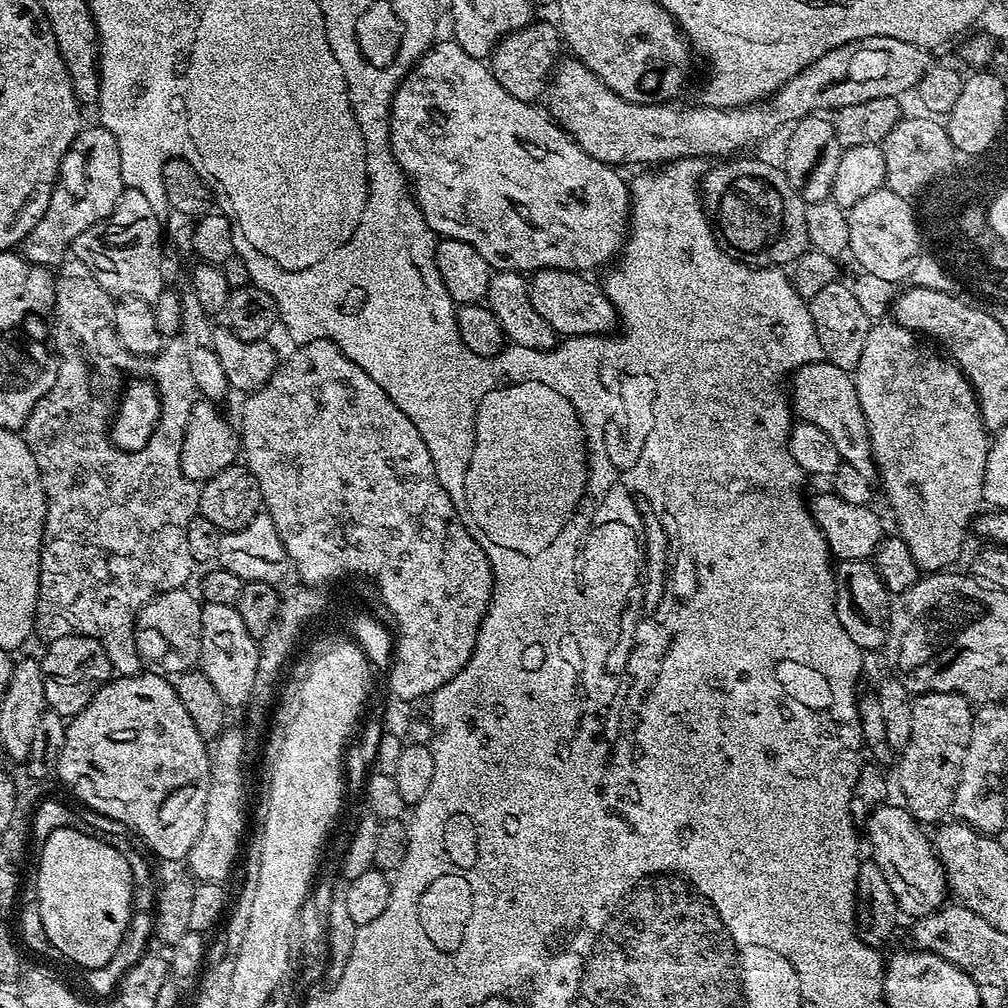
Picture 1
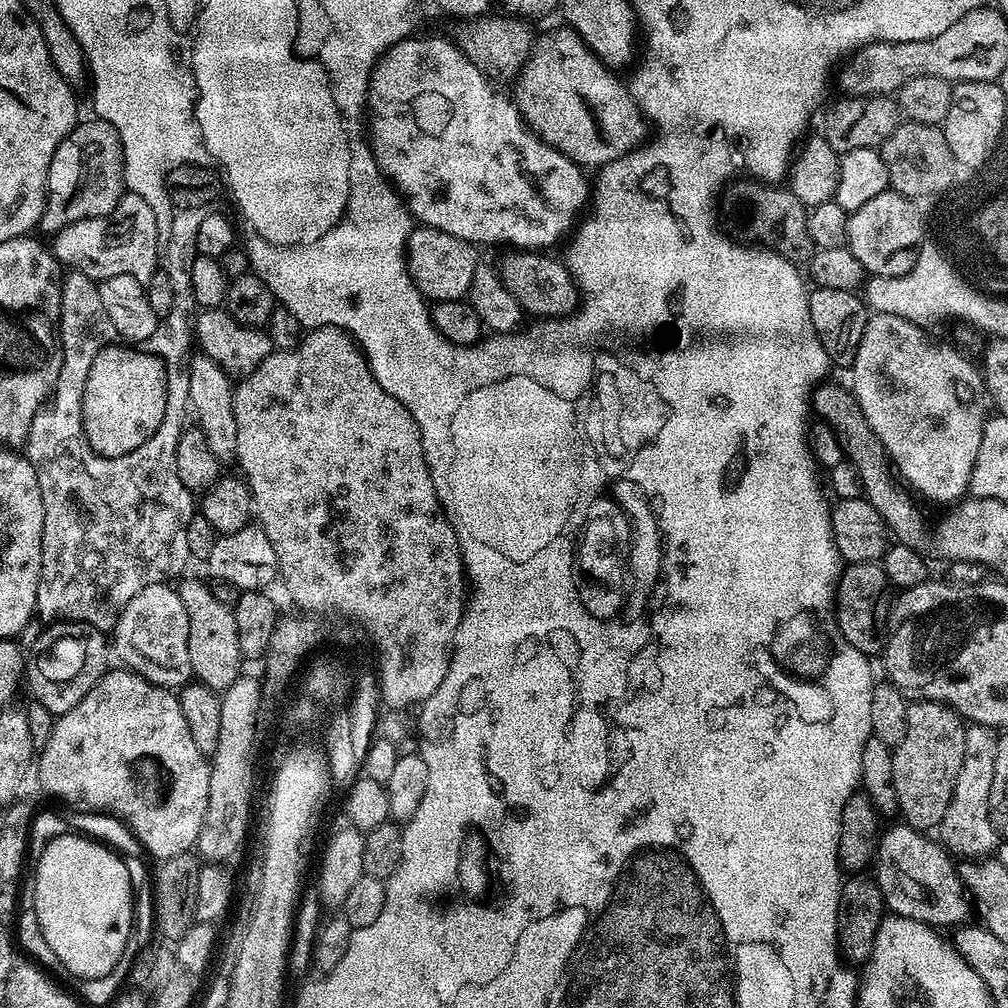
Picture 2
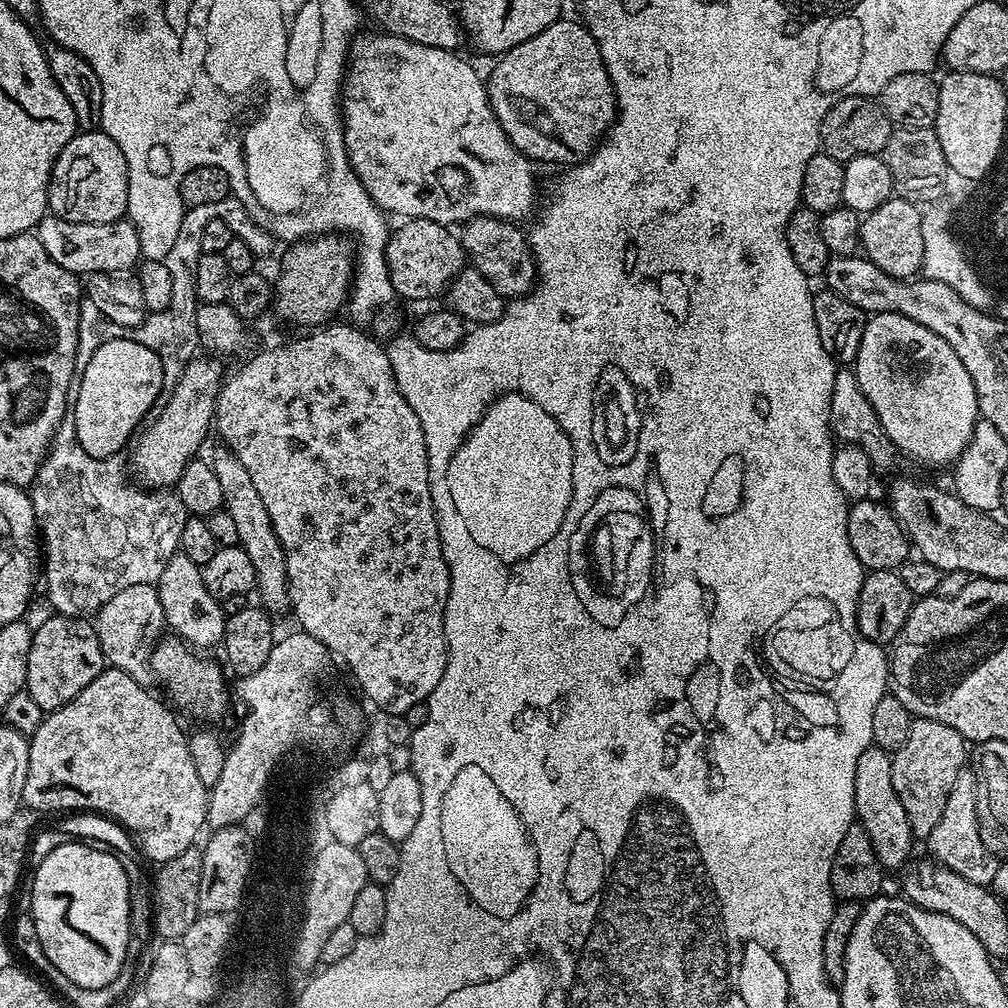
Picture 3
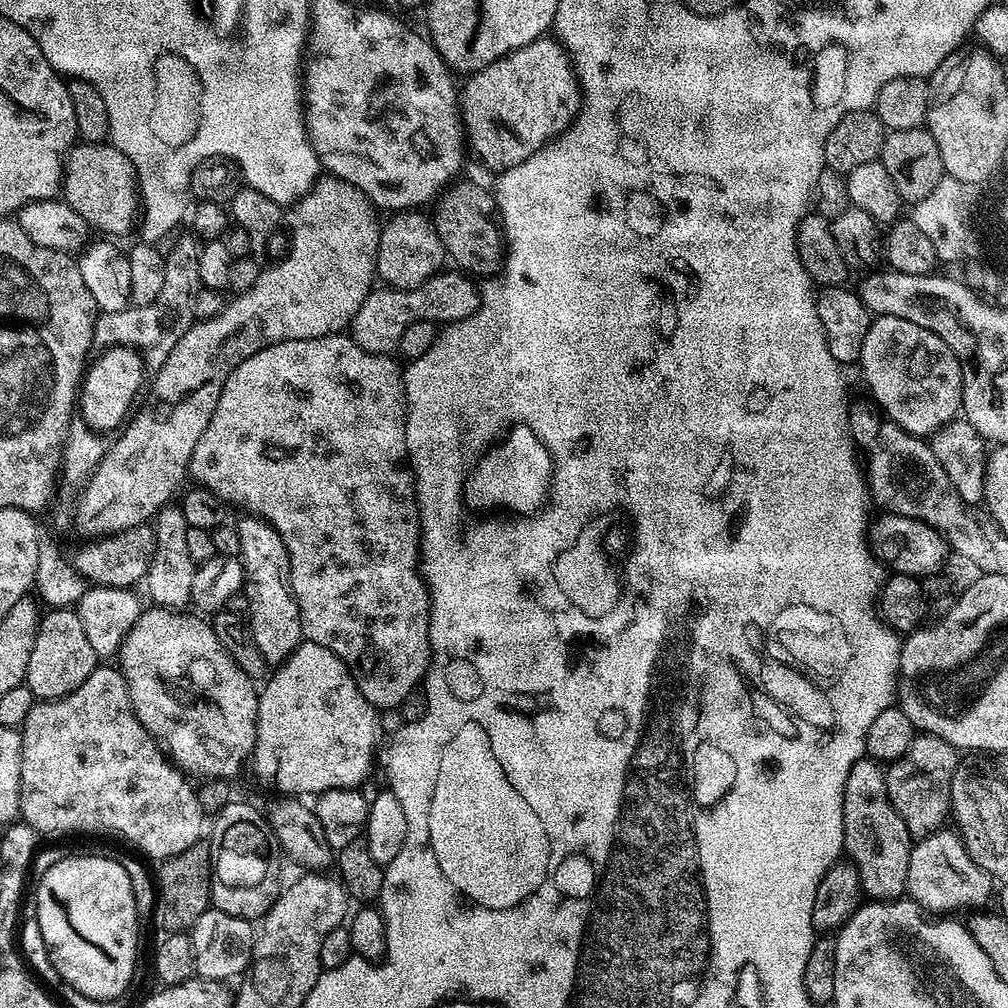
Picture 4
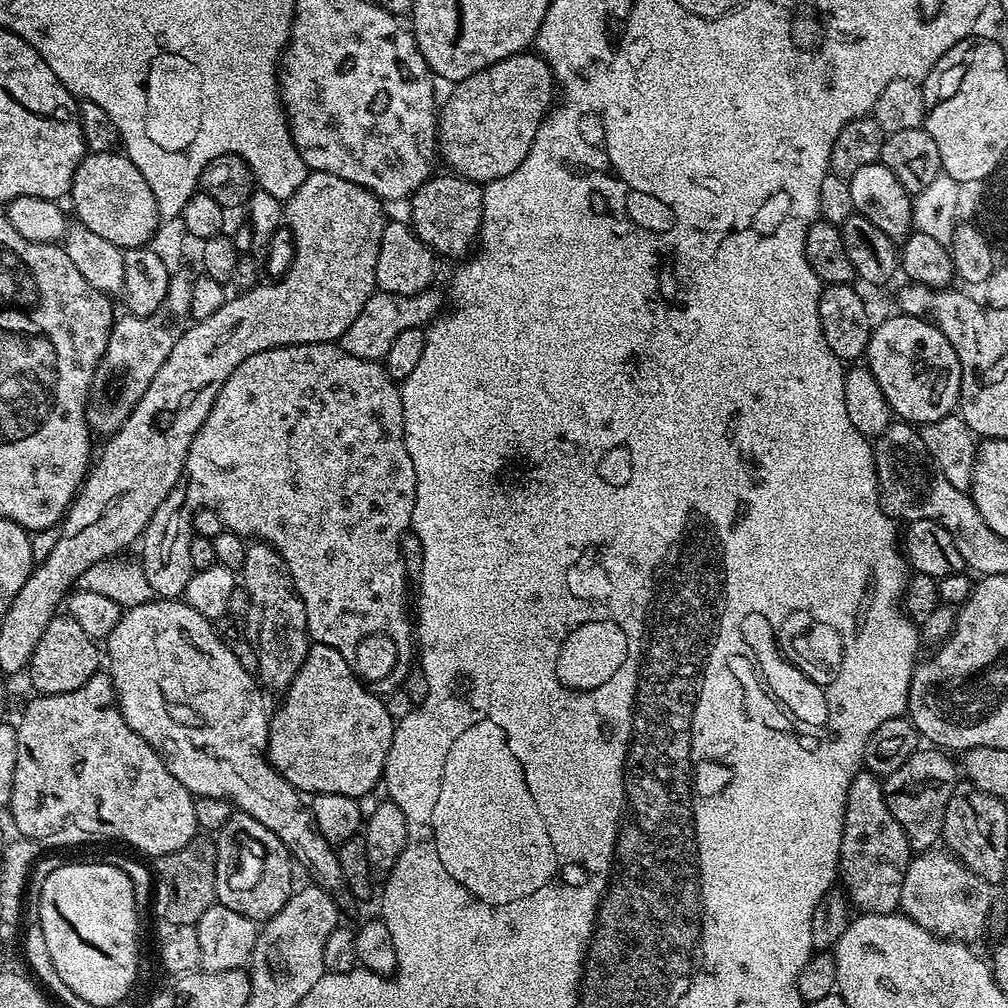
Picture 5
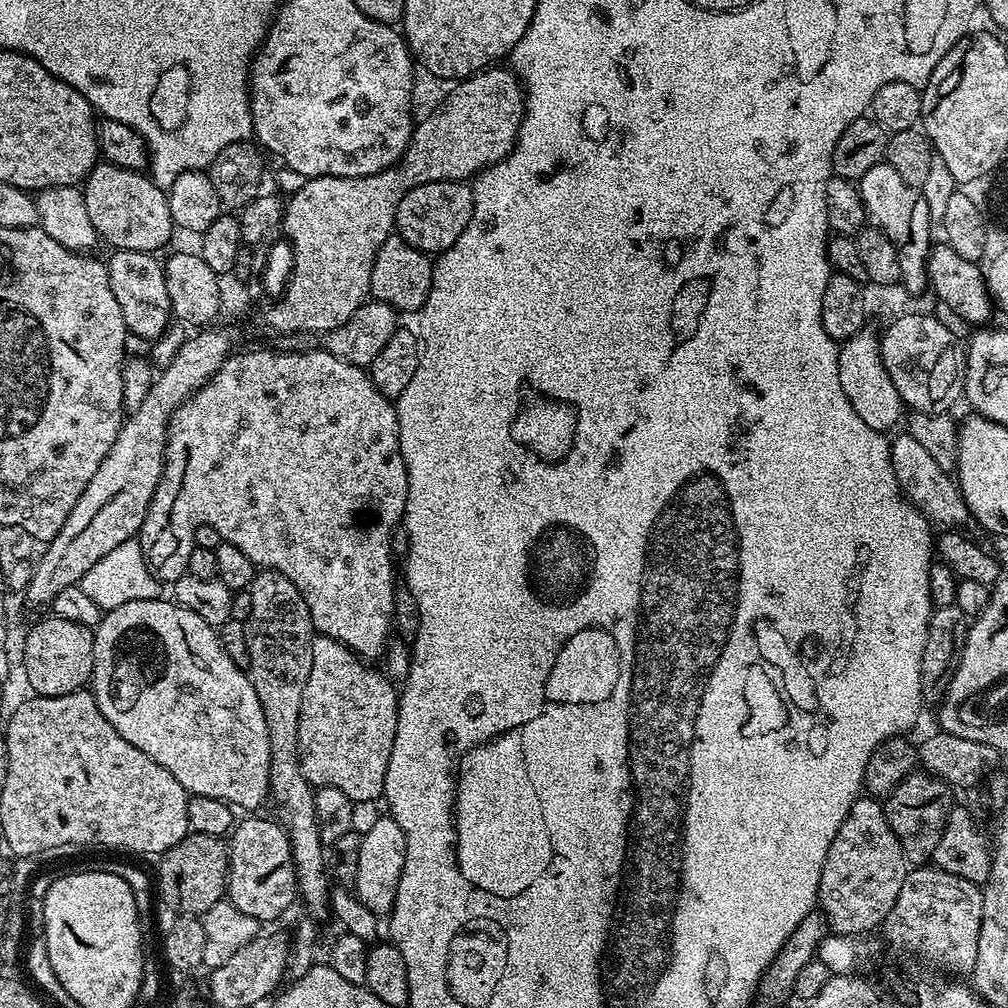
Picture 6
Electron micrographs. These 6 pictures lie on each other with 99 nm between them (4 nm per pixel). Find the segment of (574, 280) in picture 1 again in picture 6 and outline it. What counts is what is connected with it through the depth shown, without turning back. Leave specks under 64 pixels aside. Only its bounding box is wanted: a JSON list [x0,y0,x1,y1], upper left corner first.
[395,180,474,254]

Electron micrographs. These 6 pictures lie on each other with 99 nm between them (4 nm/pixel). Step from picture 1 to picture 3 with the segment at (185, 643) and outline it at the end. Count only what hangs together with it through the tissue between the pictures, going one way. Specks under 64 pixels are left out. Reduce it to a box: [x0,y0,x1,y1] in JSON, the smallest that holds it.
[94,585,166,686]

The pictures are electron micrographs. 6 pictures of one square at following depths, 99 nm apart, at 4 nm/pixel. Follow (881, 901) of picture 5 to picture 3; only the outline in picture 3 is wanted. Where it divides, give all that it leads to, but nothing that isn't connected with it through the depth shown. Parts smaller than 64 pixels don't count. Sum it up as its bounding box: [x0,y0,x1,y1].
[854,748,914,870]

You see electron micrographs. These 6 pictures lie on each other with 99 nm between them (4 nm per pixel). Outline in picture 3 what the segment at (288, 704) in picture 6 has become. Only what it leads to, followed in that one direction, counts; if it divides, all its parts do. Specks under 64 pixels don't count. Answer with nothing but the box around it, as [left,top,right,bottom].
[210,446,289,614]

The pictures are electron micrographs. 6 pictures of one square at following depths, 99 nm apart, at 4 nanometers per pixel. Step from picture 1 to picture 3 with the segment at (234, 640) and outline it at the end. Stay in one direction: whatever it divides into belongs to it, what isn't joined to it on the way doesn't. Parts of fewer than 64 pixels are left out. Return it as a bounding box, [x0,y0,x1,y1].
[155,554,225,650]

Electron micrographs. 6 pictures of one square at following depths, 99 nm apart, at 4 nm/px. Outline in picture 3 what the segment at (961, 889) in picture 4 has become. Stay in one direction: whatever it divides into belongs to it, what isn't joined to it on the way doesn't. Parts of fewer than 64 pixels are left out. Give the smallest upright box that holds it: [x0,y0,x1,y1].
[926,770,1001,885]

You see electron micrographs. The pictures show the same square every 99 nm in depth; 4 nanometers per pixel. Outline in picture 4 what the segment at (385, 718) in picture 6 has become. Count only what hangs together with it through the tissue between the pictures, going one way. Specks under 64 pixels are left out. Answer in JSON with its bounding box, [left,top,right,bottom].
[250,640,380,798]

